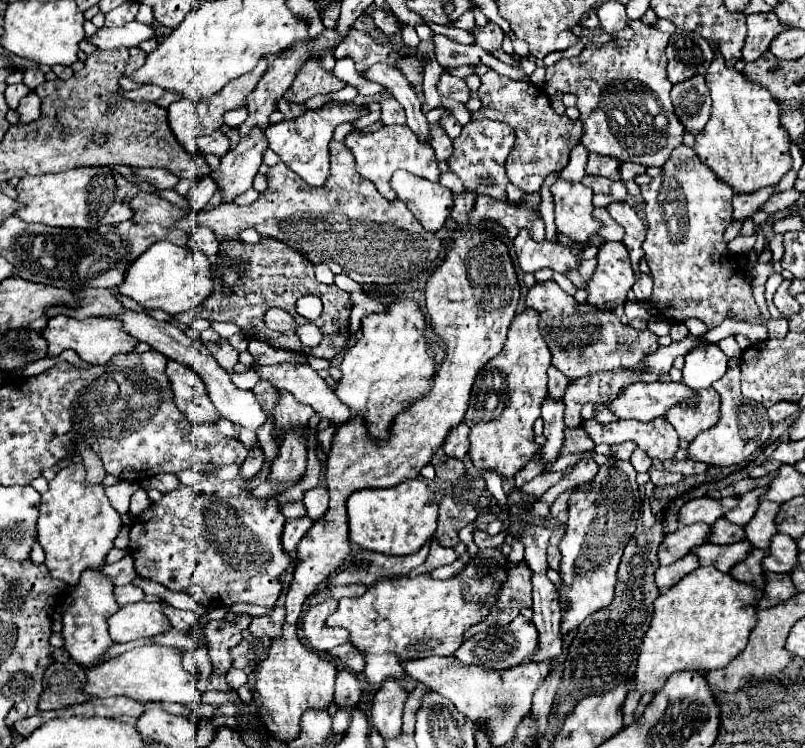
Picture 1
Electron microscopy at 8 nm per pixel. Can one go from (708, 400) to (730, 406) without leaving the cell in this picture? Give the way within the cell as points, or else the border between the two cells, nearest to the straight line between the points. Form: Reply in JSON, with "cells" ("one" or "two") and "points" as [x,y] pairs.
{"cells":"two","points":[[690,441],[693,441],[696,438],[696,435],[699,435],[701,432],[711,429],[719,421],[719,394]]}

